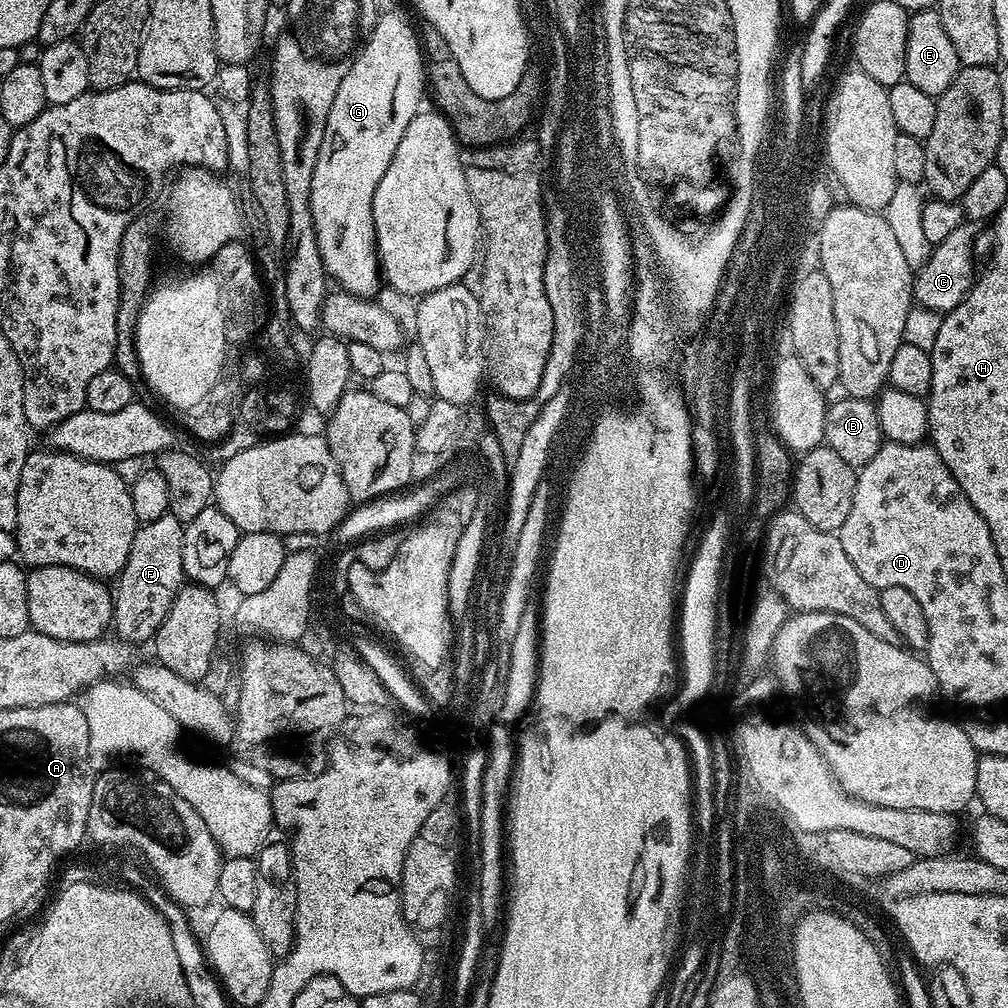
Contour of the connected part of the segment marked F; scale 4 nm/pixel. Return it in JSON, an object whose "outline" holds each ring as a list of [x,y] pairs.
{"outline":[[[170,514],[137,527],[130,558],[126,558],[126,566],[115,581],[116,588],[114,584],[111,627],[114,632],[116,628],[119,639],[140,646],[143,640],[151,641],[158,626],[162,626],[162,618],[166,618],[174,598],[186,583],[182,570],[183,537],[184,525]]]}

